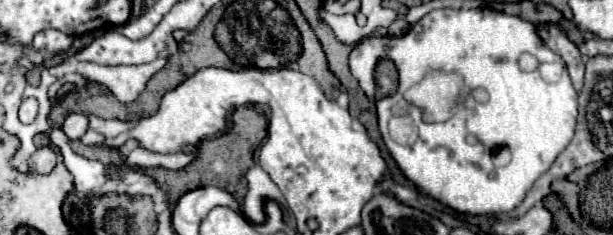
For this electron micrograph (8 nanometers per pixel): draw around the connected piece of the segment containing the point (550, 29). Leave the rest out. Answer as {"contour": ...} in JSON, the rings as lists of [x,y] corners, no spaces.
{"contour":[[[540,23],[538,35],[548,49],[558,53],[566,61],[570,79],[572,79],[576,91],[580,93],[580,89],[584,85],[584,61],[582,61],[578,47],[566,37],[566,33],[562,29],[558,29],[556,23]]]}

